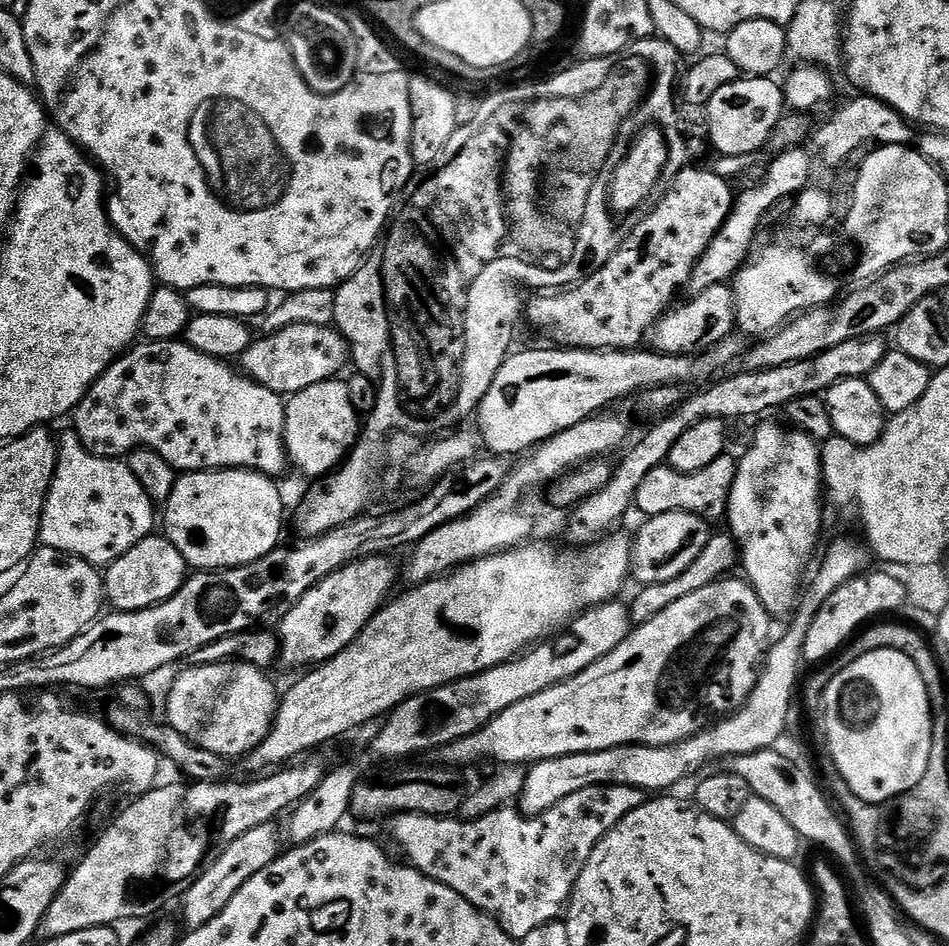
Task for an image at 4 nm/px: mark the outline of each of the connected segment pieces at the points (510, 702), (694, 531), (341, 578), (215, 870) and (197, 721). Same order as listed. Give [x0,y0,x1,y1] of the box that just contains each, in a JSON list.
[[368,599,634,762],[631,511,712,586],[279,555,398,670],[184,823,282,929],[167,662,278,758]]

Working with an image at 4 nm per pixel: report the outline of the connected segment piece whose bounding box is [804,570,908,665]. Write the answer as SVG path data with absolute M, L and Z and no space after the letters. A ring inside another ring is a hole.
M882 570L867 573L865 578L853 578L843 584L832 597L818 610L814 622L808 628L806 642L804 643L804 658L810 665L819 660L835 657L871 621L880 618L883 612L896 612L906 604L907 591L904 582L892 578ZM871 616L876 616L872 617ZM868 620L868 621L867 621Z

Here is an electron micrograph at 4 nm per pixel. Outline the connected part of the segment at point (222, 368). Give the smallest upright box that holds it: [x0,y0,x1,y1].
[74,339,290,478]

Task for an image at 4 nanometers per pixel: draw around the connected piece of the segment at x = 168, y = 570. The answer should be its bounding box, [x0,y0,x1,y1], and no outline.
[103,534,190,612]

